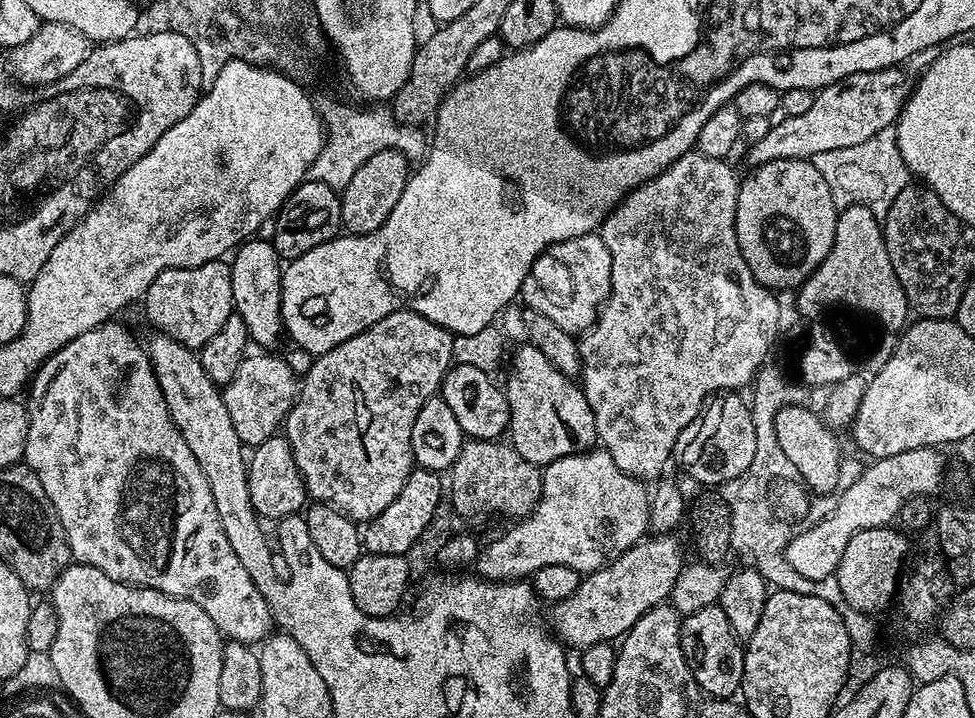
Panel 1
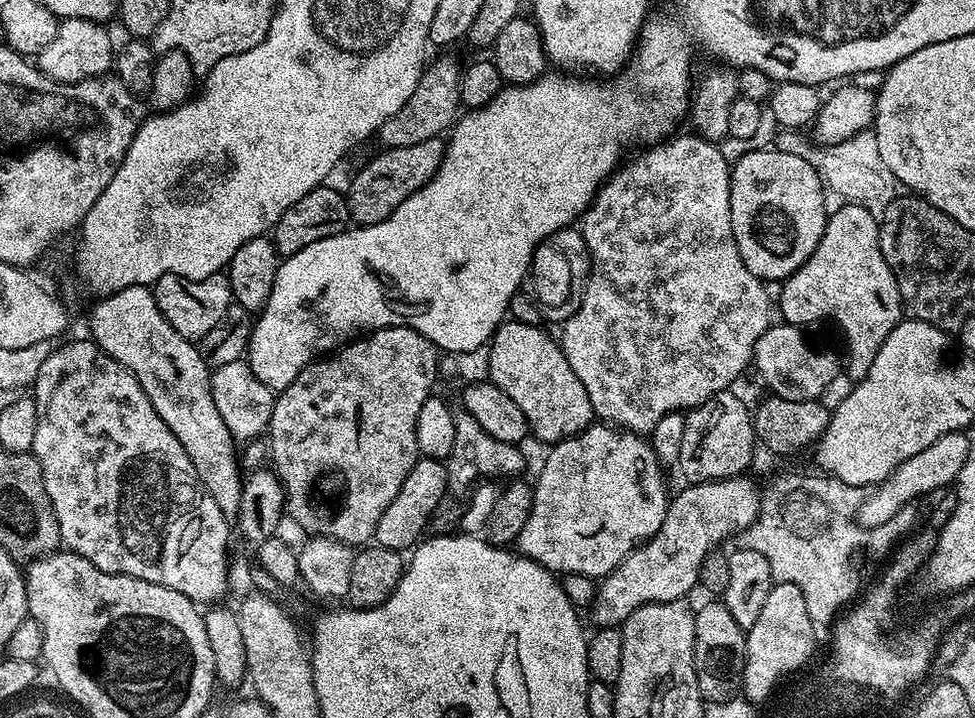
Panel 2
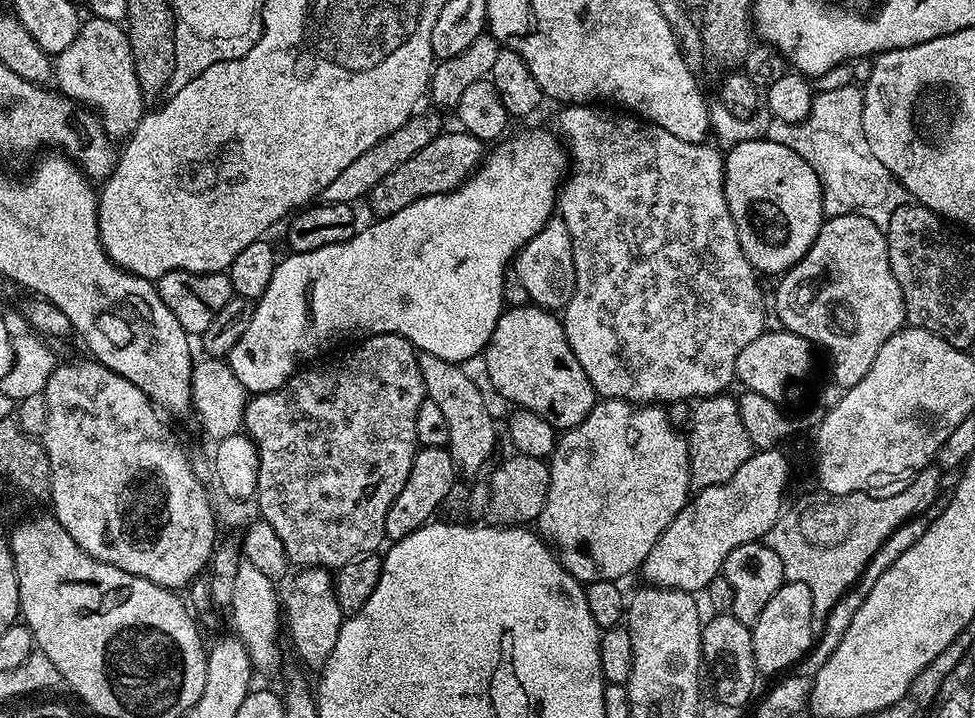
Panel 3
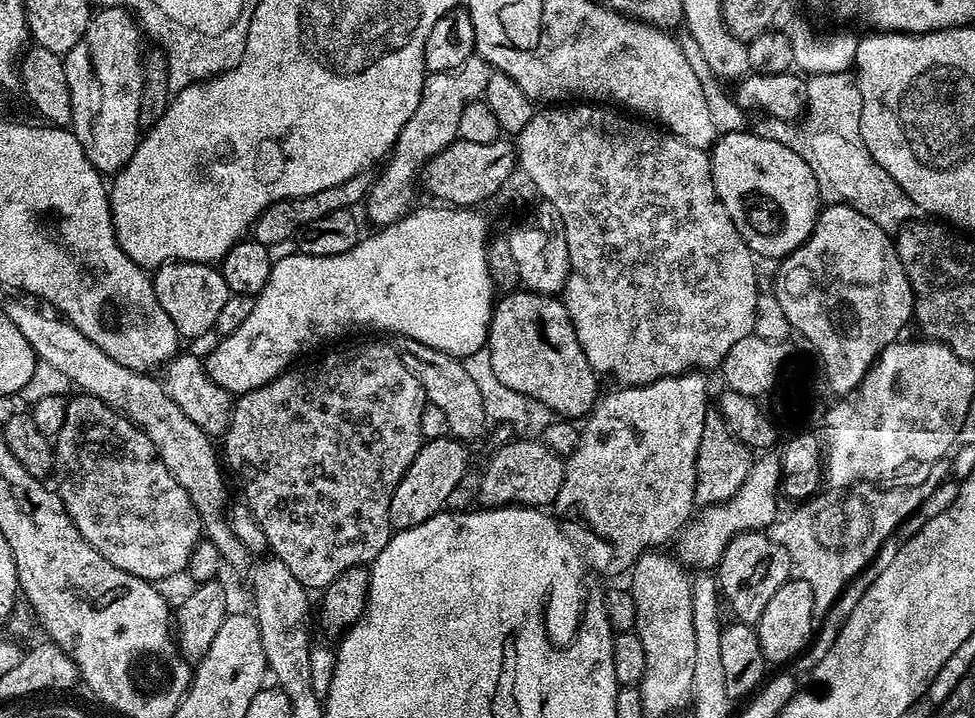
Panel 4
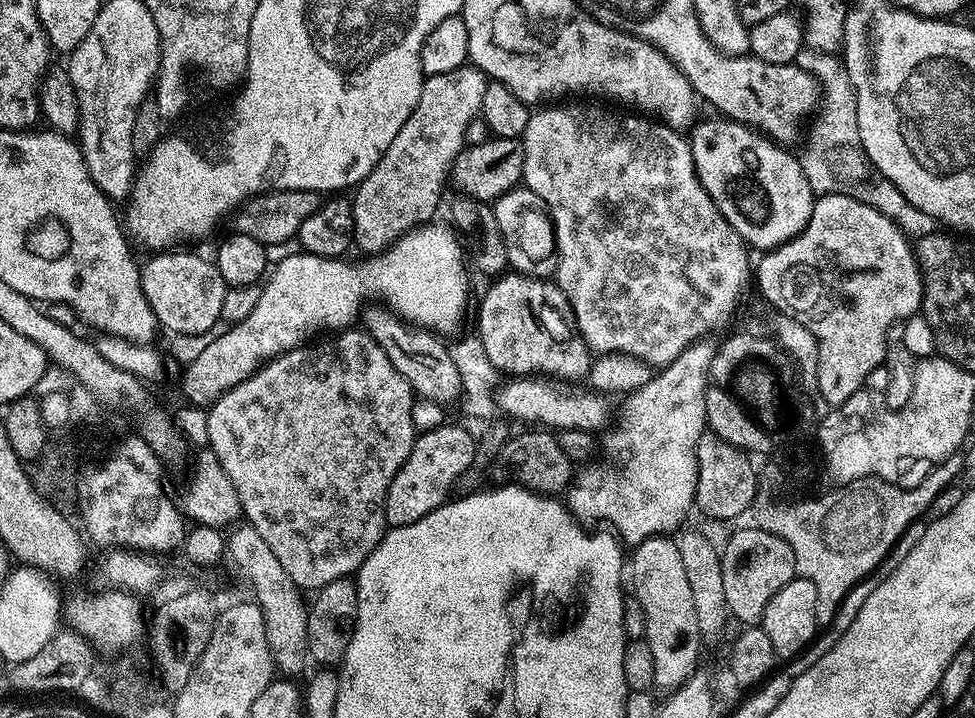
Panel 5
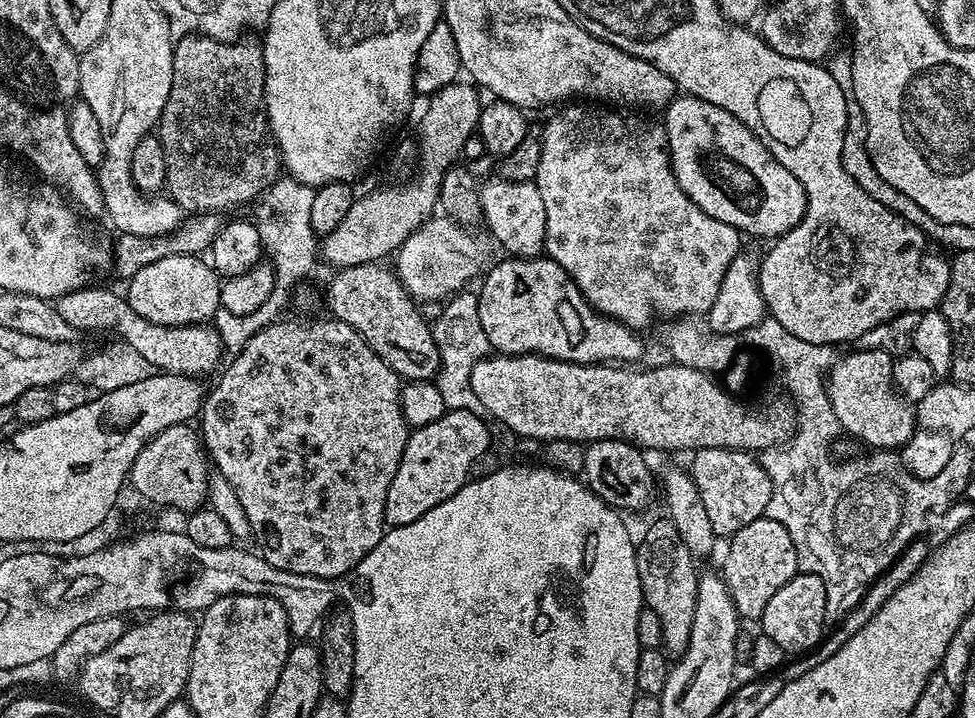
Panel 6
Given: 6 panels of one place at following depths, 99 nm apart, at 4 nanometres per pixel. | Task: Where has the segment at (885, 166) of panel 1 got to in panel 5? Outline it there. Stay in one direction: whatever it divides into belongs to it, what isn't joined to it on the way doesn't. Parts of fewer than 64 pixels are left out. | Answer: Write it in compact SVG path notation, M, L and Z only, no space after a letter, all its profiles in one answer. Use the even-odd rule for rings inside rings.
M805 46L796 55L794 63L812 73L822 91L822 105L812 128L812 145L804 156L799 157L806 182L810 182L813 193L817 197L842 194L858 202L866 202L866 206L874 206L878 214L886 214L886 218L893 220L909 238L930 236L938 231L937 220L930 218L930 214L922 214L918 206L910 206L910 202L902 198L902 190L898 190L898 186L894 186L894 182L885 178L874 162L870 162L858 134L858 102L843 59L836 52Z

